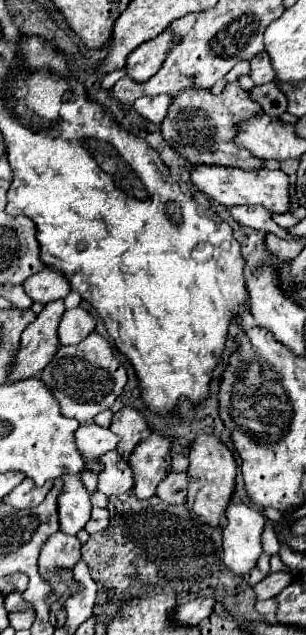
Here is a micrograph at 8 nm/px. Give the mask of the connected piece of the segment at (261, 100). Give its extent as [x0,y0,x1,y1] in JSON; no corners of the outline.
[250,82,287,118]

